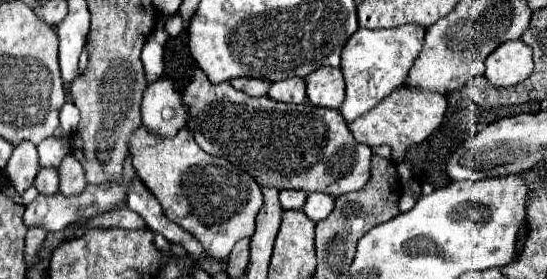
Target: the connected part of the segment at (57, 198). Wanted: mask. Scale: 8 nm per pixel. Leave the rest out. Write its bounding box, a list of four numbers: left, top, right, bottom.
[24,156,140,232]

